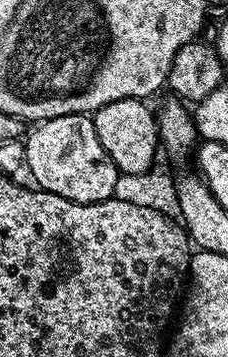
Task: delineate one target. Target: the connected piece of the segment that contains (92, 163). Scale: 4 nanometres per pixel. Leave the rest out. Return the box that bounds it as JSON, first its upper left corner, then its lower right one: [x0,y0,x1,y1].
[23,115,122,204]

